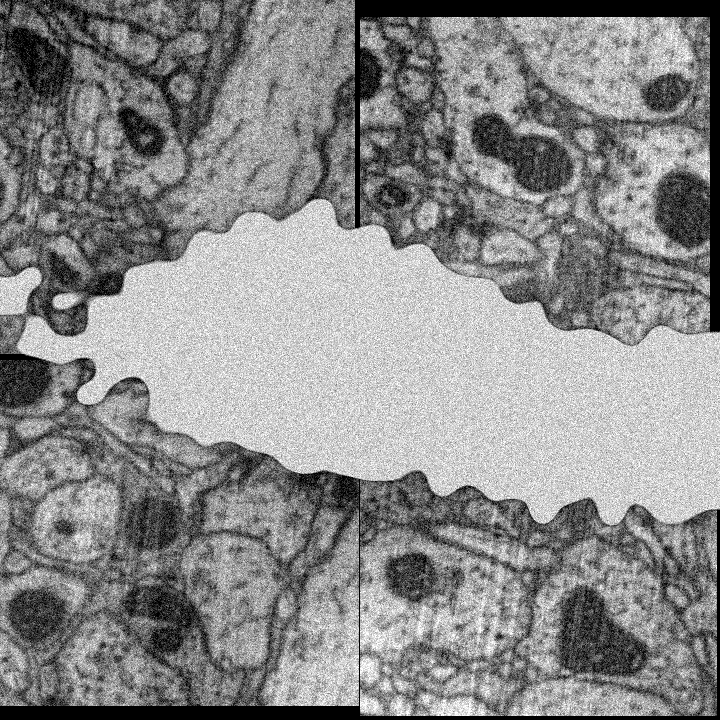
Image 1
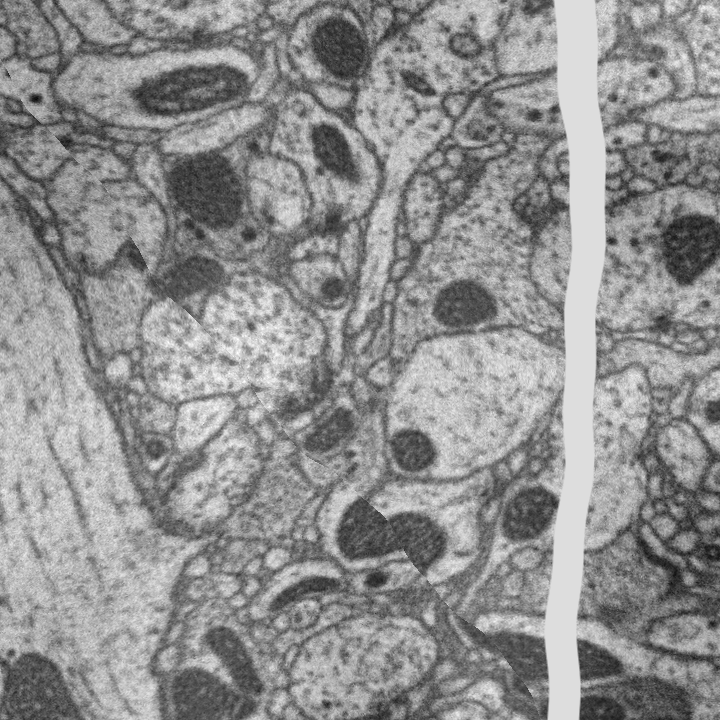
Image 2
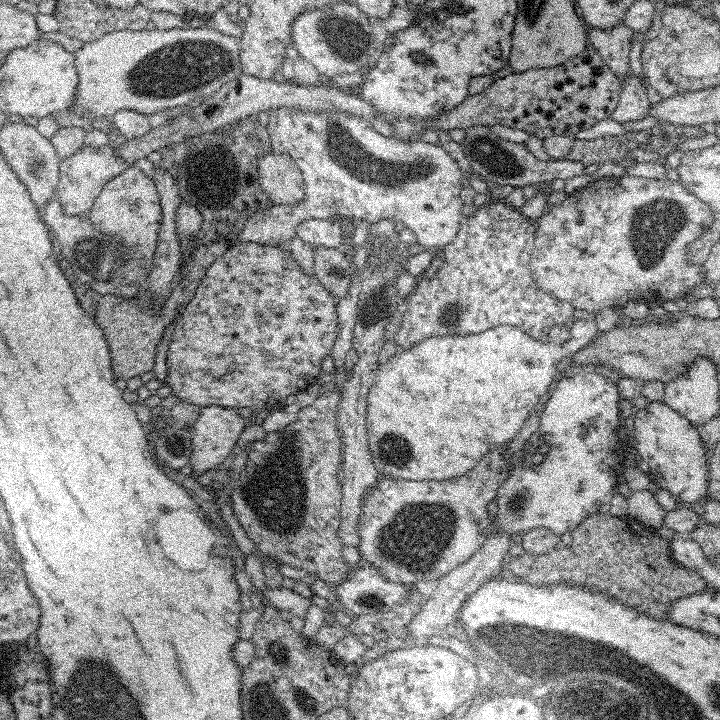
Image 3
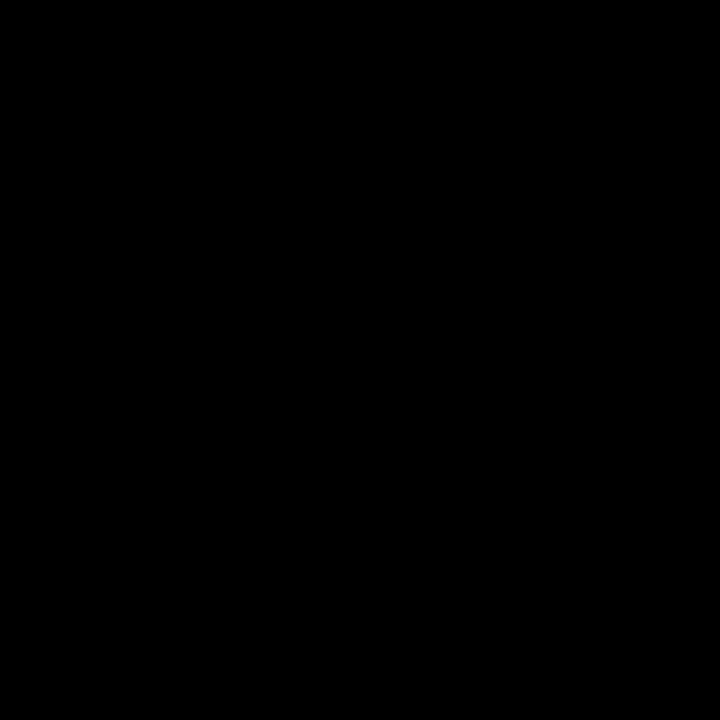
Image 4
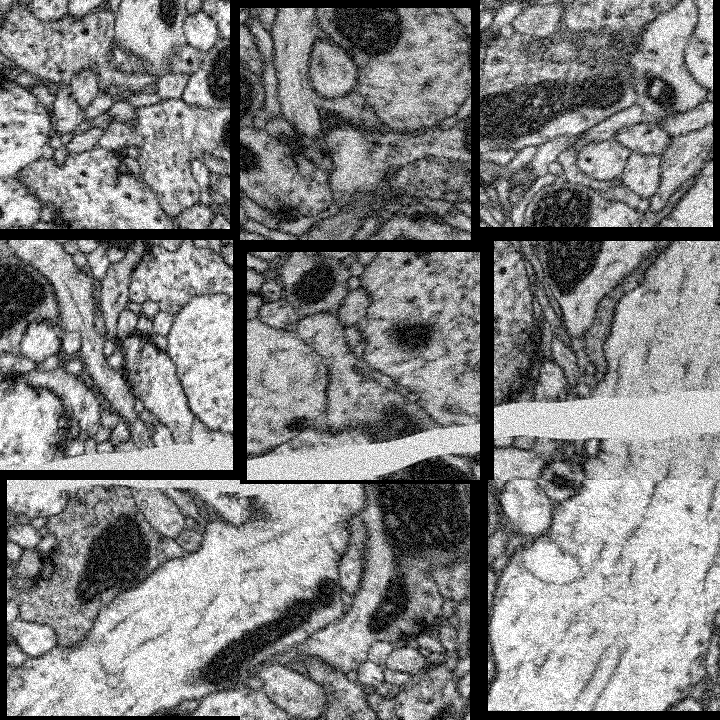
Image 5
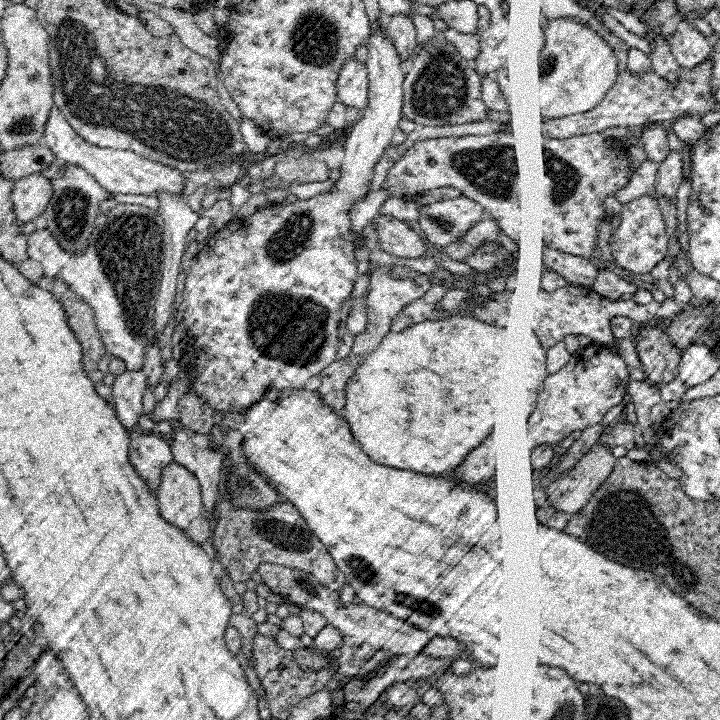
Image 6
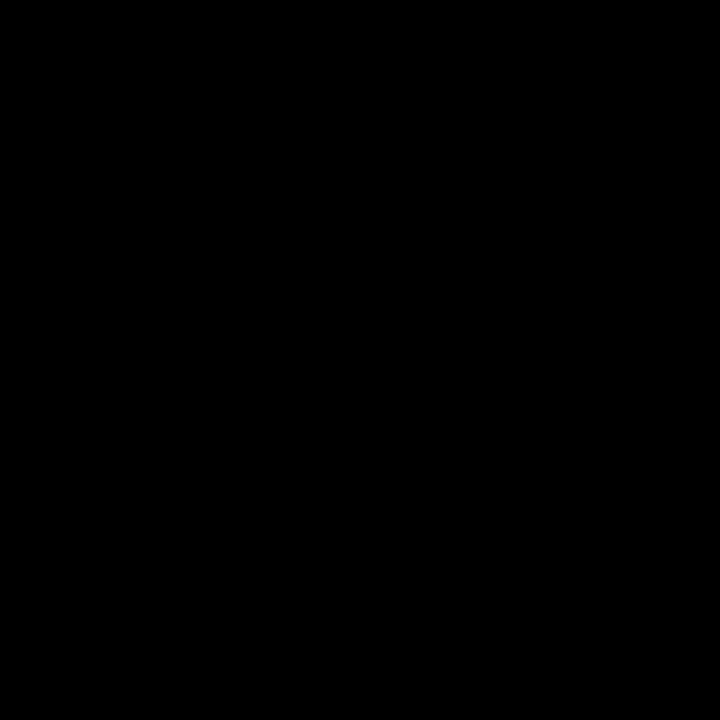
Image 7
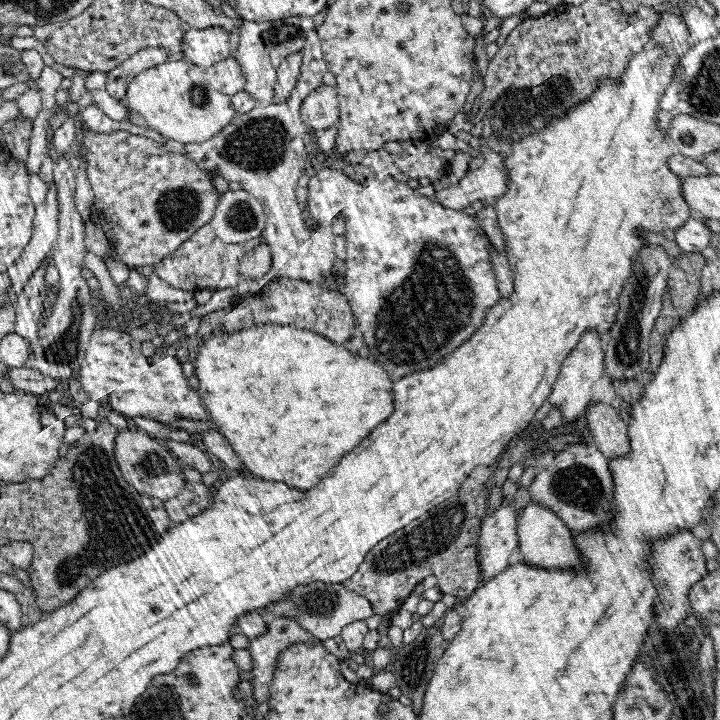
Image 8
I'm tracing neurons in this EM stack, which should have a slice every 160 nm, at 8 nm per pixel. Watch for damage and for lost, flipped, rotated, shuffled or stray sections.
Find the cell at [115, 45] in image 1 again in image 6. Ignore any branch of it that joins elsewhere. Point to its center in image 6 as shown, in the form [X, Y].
[179, 501]

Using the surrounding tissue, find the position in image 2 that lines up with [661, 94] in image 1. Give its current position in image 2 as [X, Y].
[418, 449]

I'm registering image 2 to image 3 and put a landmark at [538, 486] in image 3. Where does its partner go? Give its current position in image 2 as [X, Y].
[546, 489]

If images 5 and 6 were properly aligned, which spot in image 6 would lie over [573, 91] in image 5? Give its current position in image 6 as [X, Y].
[127, 108]

